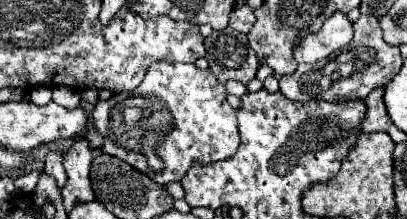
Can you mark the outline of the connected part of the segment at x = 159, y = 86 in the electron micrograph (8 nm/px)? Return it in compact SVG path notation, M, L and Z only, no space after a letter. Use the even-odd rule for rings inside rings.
M152 64L138 88L114 94L94 106L94 130L104 136L100 148L104 154L126 160L132 168L144 172L160 186L178 182L196 162L212 164L228 160L240 146L236 114L226 102L226 86L220 84L210 70L198 70L194 64Z

